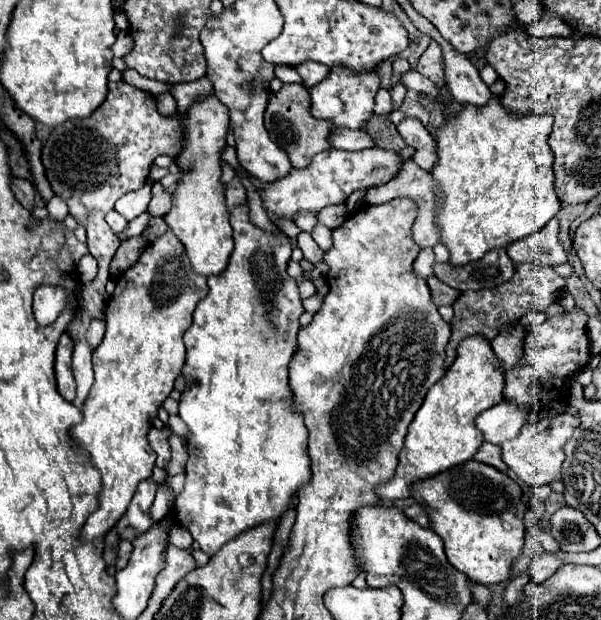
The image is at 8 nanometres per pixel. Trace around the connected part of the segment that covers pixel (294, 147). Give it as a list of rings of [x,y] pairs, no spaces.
[[[284,84],[280,92],[270,94],[270,102],[264,114],[264,124],[270,140],[288,154],[294,168],[308,168],[314,154],[332,148],[328,144],[332,124],[328,124],[328,120],[314,120],[314,116],[310,114],[310,104],[312,102],[308,96],[308,88],[304,88],[302,84]]]

